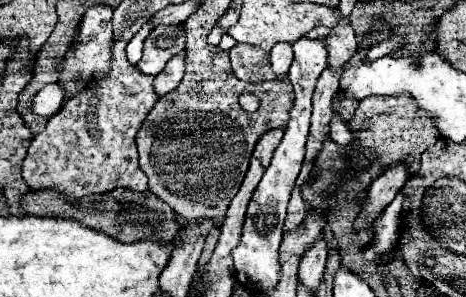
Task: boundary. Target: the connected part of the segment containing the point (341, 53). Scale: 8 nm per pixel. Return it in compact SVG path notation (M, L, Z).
M338 20L338 24L330 30L330 36L324 38L322 42L328 48L328 66L332 66L332 68L348 62L348 58L358 48L354 30L352 30L350 22L344 22L344 20Z

